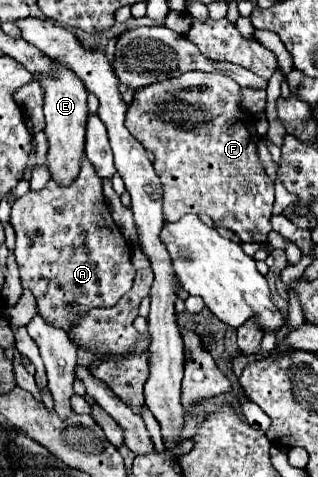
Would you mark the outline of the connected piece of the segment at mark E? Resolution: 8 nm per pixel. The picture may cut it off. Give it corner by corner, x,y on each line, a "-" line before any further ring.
51,59
51,71
45,75
45,73
33,73
33,79
41,83
43,91
45,91
45,105
43,105
43,111
45,111
45,135
47,135
47,141
49,141
49,171
51,171
51,177
57,179
59,183
69,183
77,173
79,173
79,163
81,163
81,155
83,155
83,123
87,121
87,89
83,85
83,81
65,65
61,63
59,59

